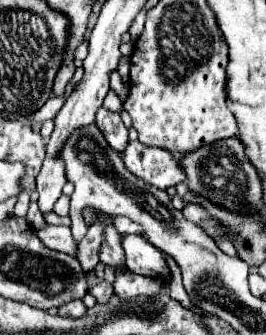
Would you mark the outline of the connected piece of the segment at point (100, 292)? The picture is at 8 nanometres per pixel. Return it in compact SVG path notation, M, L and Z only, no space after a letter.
M101 282L101 284L95 284L93 288L89 288L89 294L97 300L97 302L105 302L109 300L109 296L113 294L113 286L109 282Z

